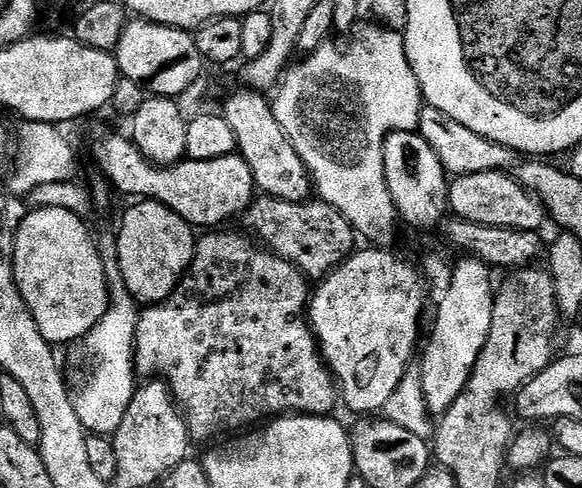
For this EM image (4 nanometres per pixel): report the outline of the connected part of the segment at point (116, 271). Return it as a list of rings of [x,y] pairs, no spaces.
[[[109,263],[104,273],[108,279],[108,309],[96,323],[94,330],[90,330],[82,341],[82,347],[88,351],[88,360],[92,365],[89,366],[88,377],[81,382],[80,389],[75,389],[74,399],[78,418],[82,418],[84,429],[93,436],[111,438],[116,435],[118,426],[122,426],[122,418],[138,387],[136,331],[142,308],[136,303],[134,294],[130,294],[119,263]]]

